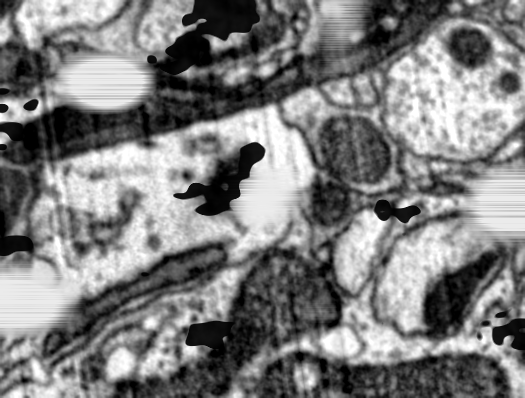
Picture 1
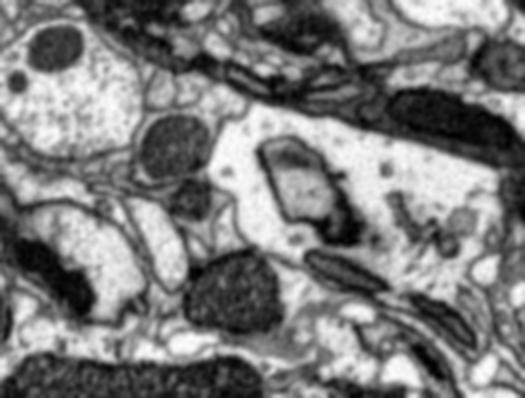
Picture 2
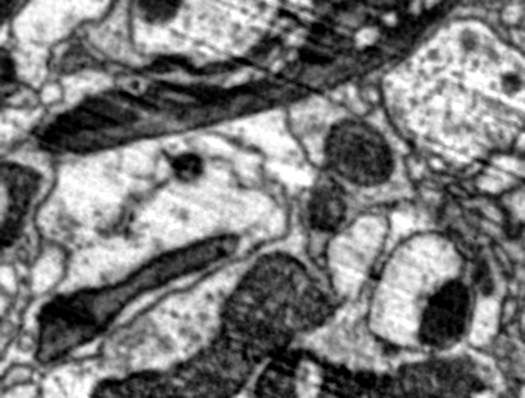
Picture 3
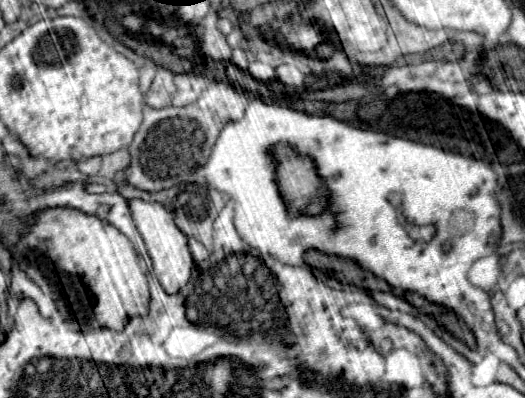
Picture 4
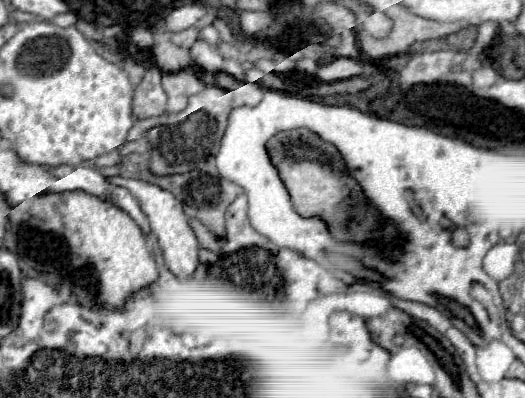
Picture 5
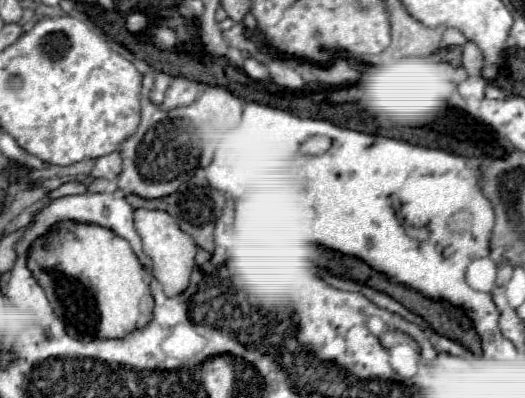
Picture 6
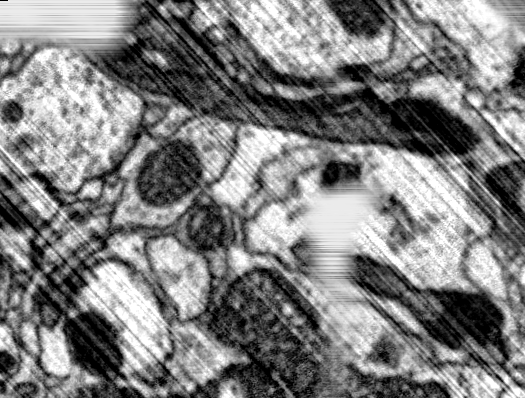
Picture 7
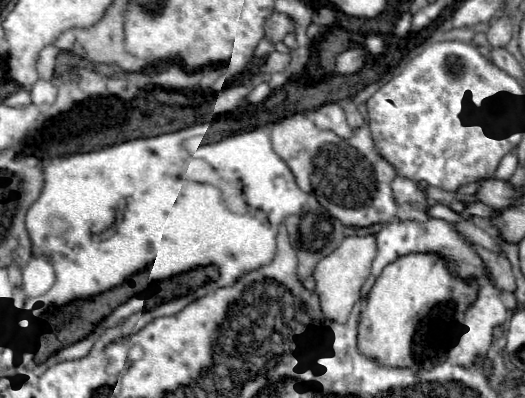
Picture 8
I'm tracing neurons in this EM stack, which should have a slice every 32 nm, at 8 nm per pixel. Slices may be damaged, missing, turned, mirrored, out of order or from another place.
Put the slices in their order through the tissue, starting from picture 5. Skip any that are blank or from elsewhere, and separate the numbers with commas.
5, 2, 4, 1, 6, 8, 3, 7

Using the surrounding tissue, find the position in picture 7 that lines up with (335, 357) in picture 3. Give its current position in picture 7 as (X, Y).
(205, 375)

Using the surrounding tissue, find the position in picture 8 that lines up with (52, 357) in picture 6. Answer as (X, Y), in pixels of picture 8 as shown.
(460, 380)

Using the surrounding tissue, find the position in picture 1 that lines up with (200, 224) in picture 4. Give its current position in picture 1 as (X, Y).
(324, 224)

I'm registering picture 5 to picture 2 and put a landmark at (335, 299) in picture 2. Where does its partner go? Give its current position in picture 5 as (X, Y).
(347, 292)

